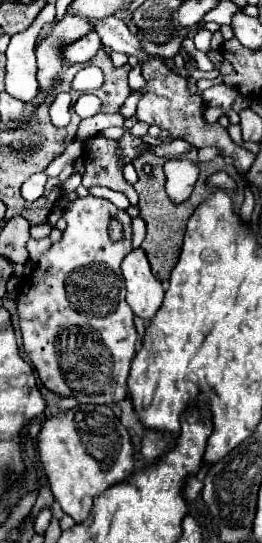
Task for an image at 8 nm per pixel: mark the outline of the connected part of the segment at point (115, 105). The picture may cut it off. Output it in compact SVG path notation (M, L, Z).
M99 50L95 54L93 60L87 62L89 66L99 66L105 74L105 82L99 90L95 90L95 96L101 98L103 102L103 112L119 112L119 108L123 106L123 102L129 98L131 94L131 88L129 88L129 82L127 82L127 74L131 70L131 66L121 66L121 68L115 68L111 64L111 58Z

